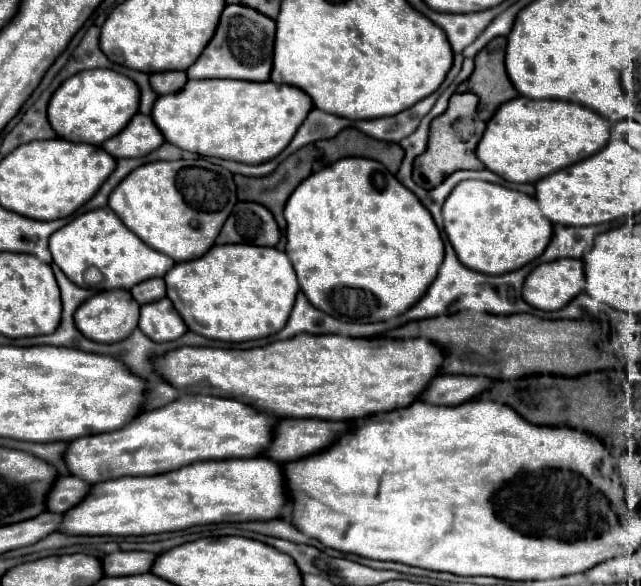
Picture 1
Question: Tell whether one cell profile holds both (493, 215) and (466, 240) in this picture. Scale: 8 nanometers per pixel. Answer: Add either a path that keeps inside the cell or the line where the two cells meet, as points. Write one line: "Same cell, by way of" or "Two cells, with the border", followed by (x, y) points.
Same cell, by way of (477, 225)

